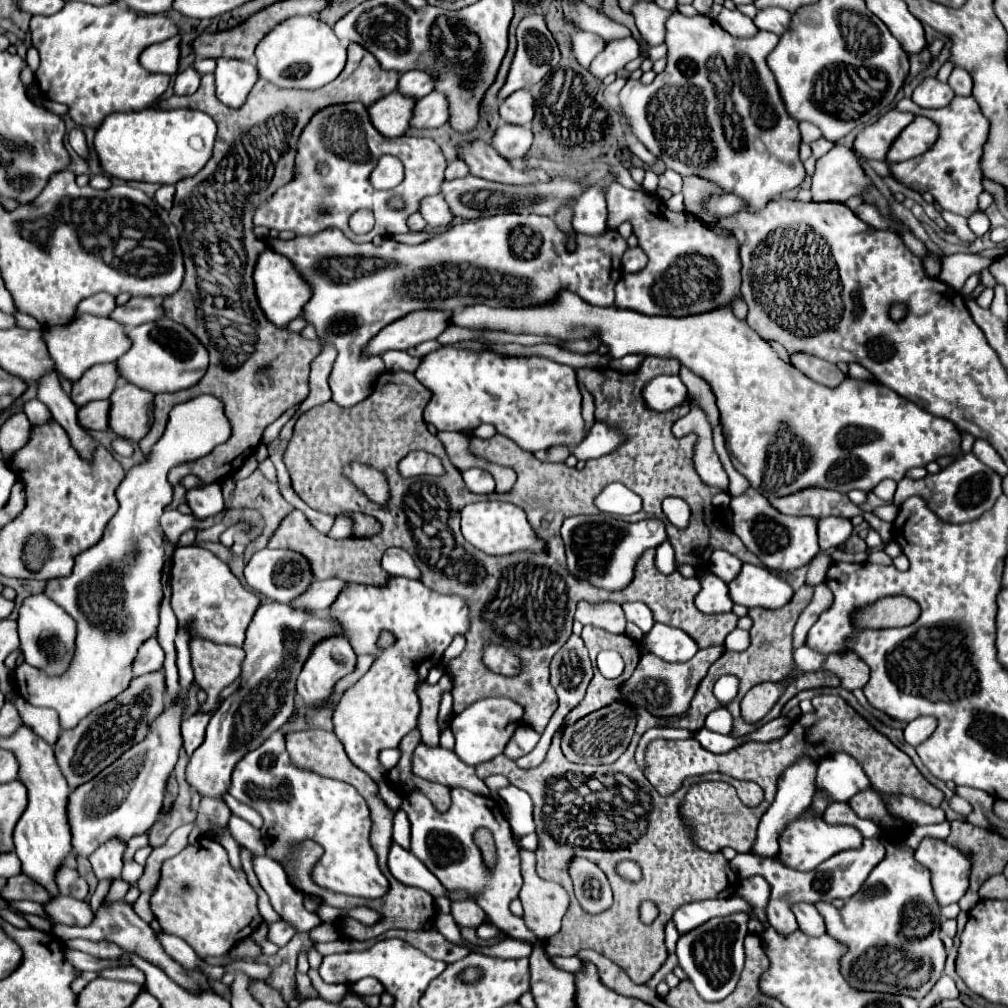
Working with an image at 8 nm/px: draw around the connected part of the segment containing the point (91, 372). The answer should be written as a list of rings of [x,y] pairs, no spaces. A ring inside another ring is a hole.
[[[109,364],[91,366],[71,388],[71,400],[75,406],[85,406],[91,400],[105,400],[111,396],[117,384],[117,370]]]

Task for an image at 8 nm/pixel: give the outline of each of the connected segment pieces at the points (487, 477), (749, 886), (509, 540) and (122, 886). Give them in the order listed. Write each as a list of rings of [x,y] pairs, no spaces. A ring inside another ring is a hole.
[[[469,468],[463,472],[463,482],[473,494],[491,494],[495,490],[495,480],[487,470]]]
[[[751,876],[747,880],[741,882],[741,888],[737,890],[737,894],[741,894],[741,898],[745,898],[745,902],[749,902],[753,906],[754,915],[761,922],[764,930],[770,927],[765,908],[769,902],[769,884],[765,882],[765,878],[761,876]]]
[[[477,502],[465,506],[461,510],[461,530],[469,544],[491,556],[545,550],[545,540],[537,536],[537,532],[525,518],[525,512],[509,502]]]
[[[117,879],[112,883],[109,892],[104,898],[105,903],[110,904],[113,901],[121,899],[132,886],[137,886],[136,884],[131,884],[125,882],[123,879]]]

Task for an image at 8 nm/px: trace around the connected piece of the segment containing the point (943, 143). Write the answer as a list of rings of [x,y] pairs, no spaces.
[[[955,96],[949,106],[939,110],[925,110],[917,106],[909,98],[901,98],[895,106],[901,112],[913,112],[915,116],[927,116],[933,122],[939,124],[941,136],[933,144],[931,150],[925,154],[905,160],[905,162],[891,162],[889,170],[891,176],[903,184],[905,188],[913,192],[931,192],[939,206],[947,212],[971,216],[977,210],[977,196],[983,192],[983,170],[981,170],[981,158],[983,158],[983,146],[989,138],[989,120],[983,116],[979,104],[973,96]]]

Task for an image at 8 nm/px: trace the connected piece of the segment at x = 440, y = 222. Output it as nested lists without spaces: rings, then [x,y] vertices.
[[[441,194],[423,198],[419,212],[429,226],[447,226],[453,220],[453,214],[451,214],[451,210]]]

